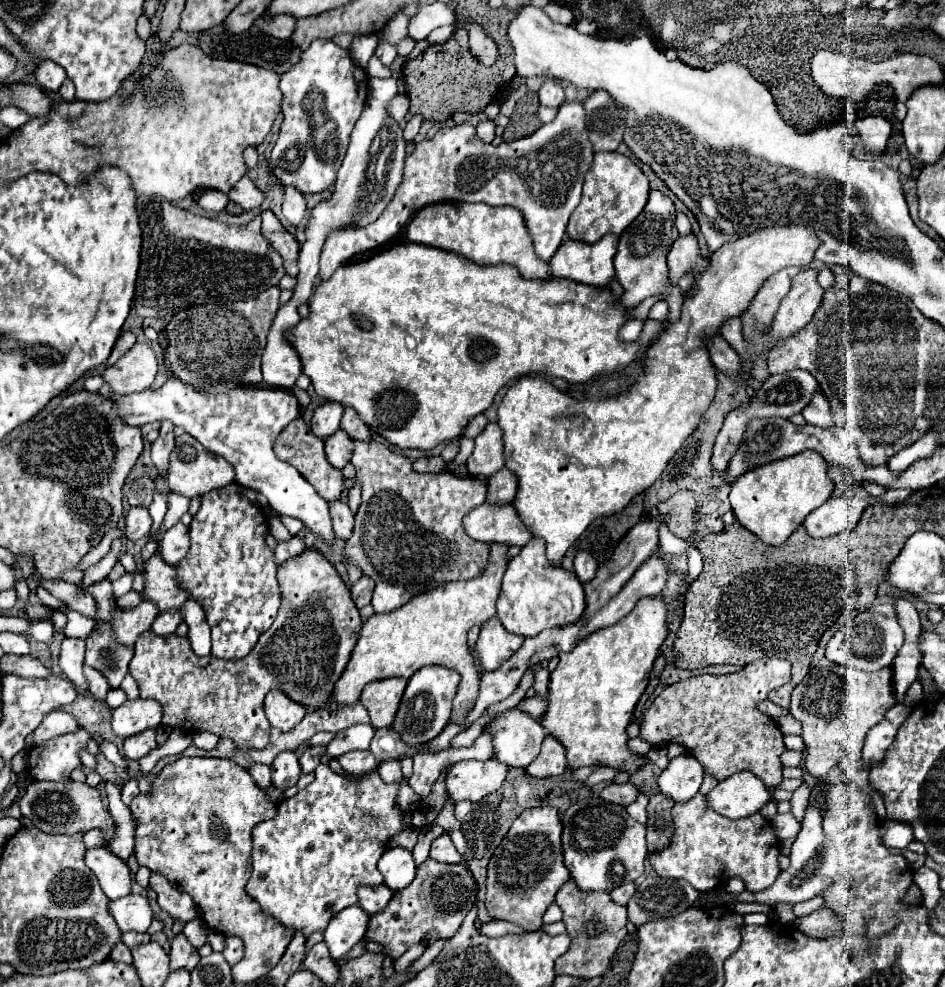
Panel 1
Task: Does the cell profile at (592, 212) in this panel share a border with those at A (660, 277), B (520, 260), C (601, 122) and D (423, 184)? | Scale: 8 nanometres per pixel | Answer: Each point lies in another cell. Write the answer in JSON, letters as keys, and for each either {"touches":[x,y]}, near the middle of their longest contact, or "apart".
{"A":{"touches":[638,215]},"B":"apart","C":{"touches":[606,151]},"D":{"touches":[581,192]}}

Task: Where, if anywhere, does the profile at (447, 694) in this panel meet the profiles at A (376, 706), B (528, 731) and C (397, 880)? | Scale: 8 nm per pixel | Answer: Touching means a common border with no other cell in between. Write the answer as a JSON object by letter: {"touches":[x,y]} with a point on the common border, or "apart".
{"A":{"touches":[399,704]},"B":"apart","C":"apart"}

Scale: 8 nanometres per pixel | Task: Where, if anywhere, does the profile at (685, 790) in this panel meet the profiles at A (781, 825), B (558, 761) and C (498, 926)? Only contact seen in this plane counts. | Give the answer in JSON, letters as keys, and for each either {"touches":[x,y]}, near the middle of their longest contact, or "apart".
{"A":"apart","B":"apart","C":"apart"}

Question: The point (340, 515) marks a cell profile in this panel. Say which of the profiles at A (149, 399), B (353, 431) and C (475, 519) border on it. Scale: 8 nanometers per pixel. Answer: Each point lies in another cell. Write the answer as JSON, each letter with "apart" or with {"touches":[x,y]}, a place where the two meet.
{"A":{"touches":[331,520]},"B":"apart","C":"apart"}

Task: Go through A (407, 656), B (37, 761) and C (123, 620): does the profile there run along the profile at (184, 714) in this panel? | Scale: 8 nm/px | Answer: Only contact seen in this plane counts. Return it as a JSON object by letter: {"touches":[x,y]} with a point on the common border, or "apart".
{"A":{"touches":[348,661]},"B":"apart","C":{"touches":[139,635]}}

